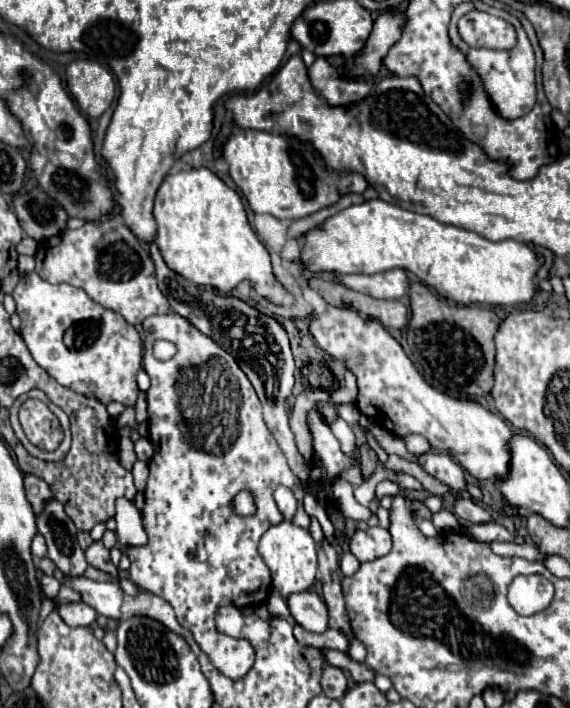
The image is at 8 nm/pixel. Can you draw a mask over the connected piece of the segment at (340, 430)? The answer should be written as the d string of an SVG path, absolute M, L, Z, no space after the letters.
M337 417L333 423L331 423L331 429L335 433L335 437L341 441L341 447L347 455L353 455L355 453L355 435L351 431L351 427L341 419Z

